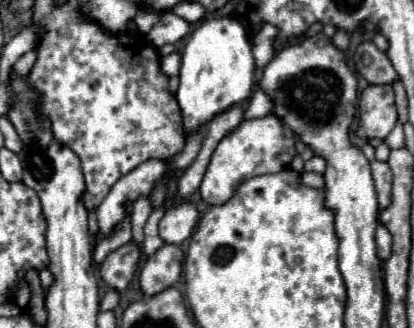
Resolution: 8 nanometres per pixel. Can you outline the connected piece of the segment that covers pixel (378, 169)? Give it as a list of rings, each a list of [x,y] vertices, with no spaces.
[[[374,159],[370,165],[372,165],[372,177],[374,177],[374,183],[376,183],[378,205],[380,205],[380,211],[384,211],[384,207],[388,207],[388,203],[390,203],[392,169],[388,167],[386,161],[378,161],[378,159]]]

